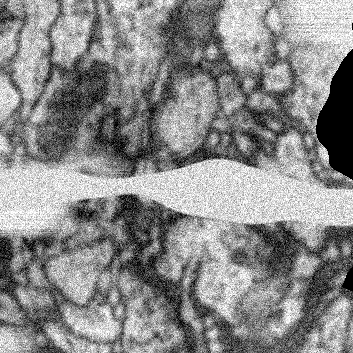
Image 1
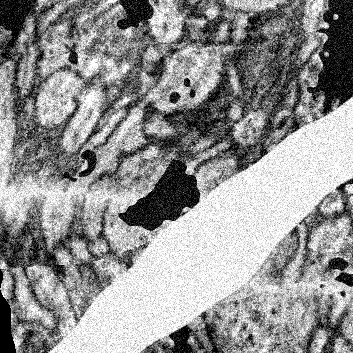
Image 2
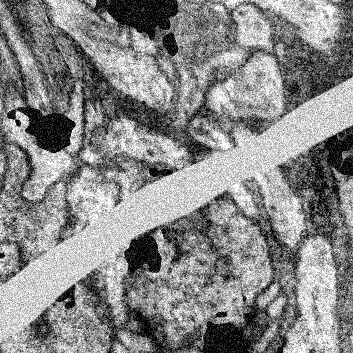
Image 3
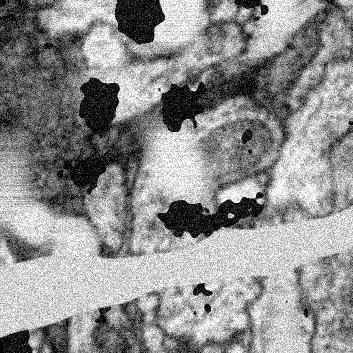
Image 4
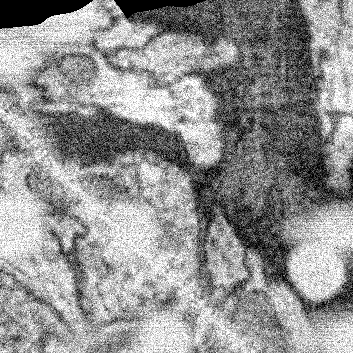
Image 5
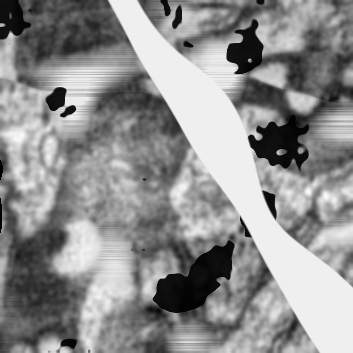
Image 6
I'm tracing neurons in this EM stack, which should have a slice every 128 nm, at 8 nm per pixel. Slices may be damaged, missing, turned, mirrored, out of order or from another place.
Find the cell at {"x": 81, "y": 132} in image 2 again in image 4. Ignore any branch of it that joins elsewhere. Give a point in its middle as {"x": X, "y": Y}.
{"x": 105, "y": 198}

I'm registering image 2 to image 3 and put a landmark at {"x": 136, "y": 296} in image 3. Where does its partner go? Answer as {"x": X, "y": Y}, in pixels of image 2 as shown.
{"x": 311, "y": 333}

